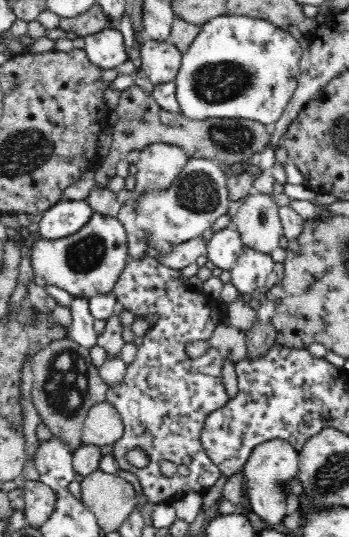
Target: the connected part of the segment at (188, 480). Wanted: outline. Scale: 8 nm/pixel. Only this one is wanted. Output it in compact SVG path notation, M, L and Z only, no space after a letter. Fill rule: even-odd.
M152 256L140 258L140 260L128 261L128 266L120 274L120 278L114 286L117 296L126 309L132 309L136 317L156 313L156 324L146 332L134 361L127 364L127 371L122 381L115 385L107 385L105 400L116 407L124 423L122 438L112 445L112 458L116 461L118 471L133 473L140 480L140 493L144 494L148 504L174 504L186 494L203 494L211 489L221 477L218 467L212 465L212 461L202 450L200 444L200 431L203 427L204 418L212 410L222 406L228 399L228 394L220 381L220 364L223 356L214 347L207 349L205 354L197 358L191 358L184 351L184 344L192 340L208 340L216 326L225 321L225 318L216 314L216 302L212 297L204 296L189 287L187 281L179 280L179 271L168 269L159 264ZM142 446L150 455L150 465L138 471L138 468L126 463L123 454L134 448ZM160 462L172 462L178 467L178 472L172 478L167 478L160 472Z

